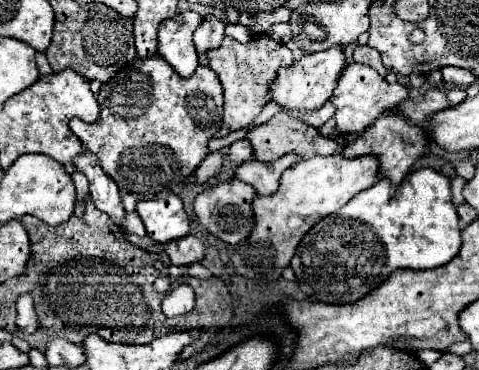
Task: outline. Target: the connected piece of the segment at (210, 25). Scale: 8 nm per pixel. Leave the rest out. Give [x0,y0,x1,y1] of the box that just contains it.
[194,16,224,66]

